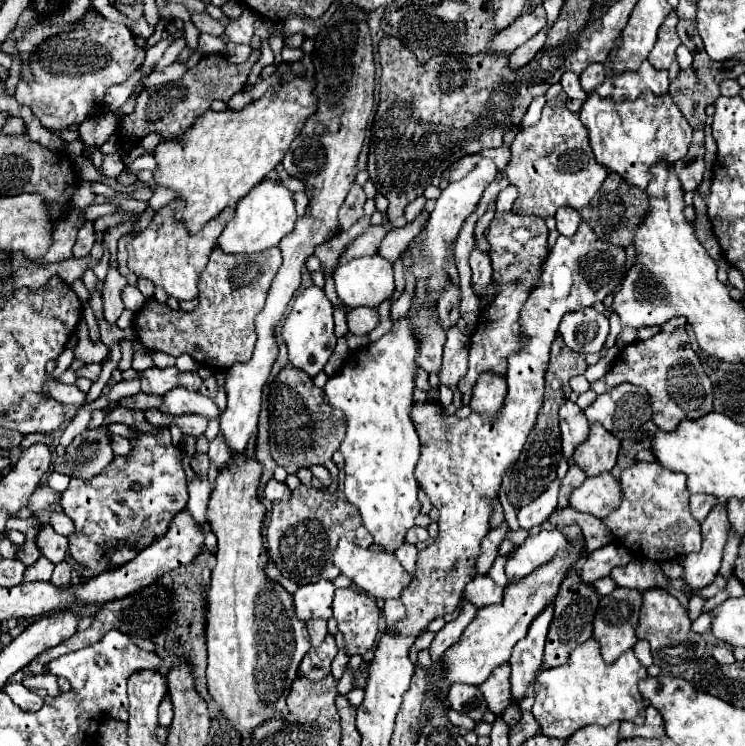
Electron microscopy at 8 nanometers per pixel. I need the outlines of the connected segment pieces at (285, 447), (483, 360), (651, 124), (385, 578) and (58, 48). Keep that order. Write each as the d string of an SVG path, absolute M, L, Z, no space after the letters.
M284 367L276 381L270 385L270 453L272 459L284 467L290 475L296 473L302 467L312 467L312 465L324 465L330 469L332 479L338 481L338 467L332 461L332 453L340 447L342 437L346 435L346 419L336 419L334 407L328 403L326 395L322 389L318 389L312 383L312 377L306 375L304 371L298 371L296 367Z
M496 213L490 227L486 229L486 239L492 245L490 259L494 269L494 281L500 287L500 293L494 297L494 301L484 309L482 323L476 325L474 335L470 339L470 357L468 357L468 373L460 379L458 389L464 395L472 393L472 387L480 373L494 371L494 373L506 373L506 357L508 353L518 351L520 347L520 309L528 299L528 293L534 289L536 279L540 275L540 267L546 261L548 249L548 227L542 217L524 217L516 213Z
M644 91L638 99L620 103L590 93L580 111L580 119L590 131L590 145L596 161L608 171L618 173L628 185L642 191L652 181L650 167L660 161L674 165L688 153L688 145L692 141L692 127L668 93L654 95L652 91Z
M346 537L340 539L340 543L334 551L334 565L340 569L342 575L346 575L362 591L366 591L368 595L372 595L376 599L398 599L402 589L412 583L412 577L404 571L404 567L400 565L400 561L394 555L382 553L382 551L374 553L370 549L362 549L362 547L350 543Z
M88 13L84 23L70 33L62 33L48 39L30 61L34 81L20 81L14 97L18 103L28 105L46 129L68 129L74 123L86 121L86 117L100 113L106 91L112 85L124 83L144 63L146 51L134 43L128 27L112 23L100 15Z

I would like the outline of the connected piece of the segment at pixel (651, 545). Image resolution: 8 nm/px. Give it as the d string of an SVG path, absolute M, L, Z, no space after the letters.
M634 463L622 471L622 503L610 513L604 525L614 533L616 541L622 543L634 557L650 561L668 561L692 551L700 551L700 523L692 517L688 507L690 491L686 487L686 475L670 471L660 463Z

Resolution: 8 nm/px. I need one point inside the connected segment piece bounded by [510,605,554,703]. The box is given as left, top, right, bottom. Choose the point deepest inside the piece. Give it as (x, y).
(527, 657)

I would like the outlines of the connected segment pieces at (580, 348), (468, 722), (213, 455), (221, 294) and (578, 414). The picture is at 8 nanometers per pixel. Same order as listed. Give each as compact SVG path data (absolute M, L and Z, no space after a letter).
M594 307L568 313L560 323L560 335L564 343L578 353L598 353L610 333L608 317Z
M448 711L448 719L454 723L454 725L458 725L458 727L464 727L464 729L474 729L476 727L476 721L472 721L470 717L466 717L466 715L462 715L462 713L458 713L458 711Z
M218 433L216 439L210 443L210 451L208 451L208 455L210 455L210 459L216 463L218 469L222 469L222 467L226 465L226 461L232 457L232 451L230 451L230 447L226 445L222 433Z
M216 247L198 279L198 307L190 313L170 309L150 297L134 317L136 339L148 351L162 351L172 357L188 353L208 369L230 369L232 363L250 359L254 351L254 317L262 311L270 283L282 263L278 247L254 255L226 255Z
M566 401L560 407L560 431L562 431L562 457L570 459L574 449L588 439L588 419L584 411L572 401Z

